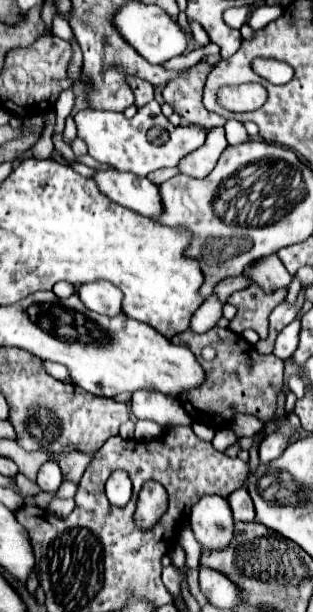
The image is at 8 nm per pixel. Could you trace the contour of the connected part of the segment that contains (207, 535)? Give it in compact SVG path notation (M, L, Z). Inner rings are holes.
M207 495L199 499L189 515L189 527L205 551L225 549L235 533L235 521L225 497Z

